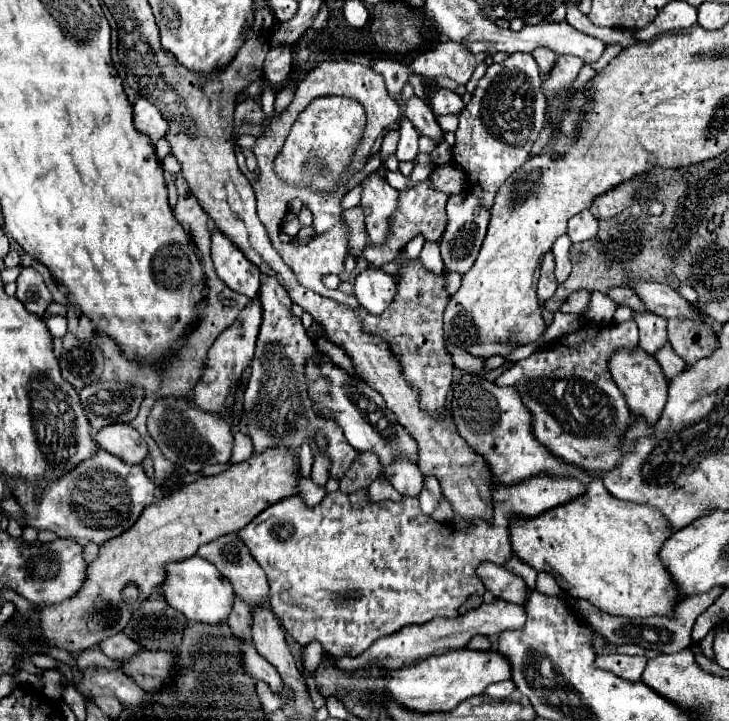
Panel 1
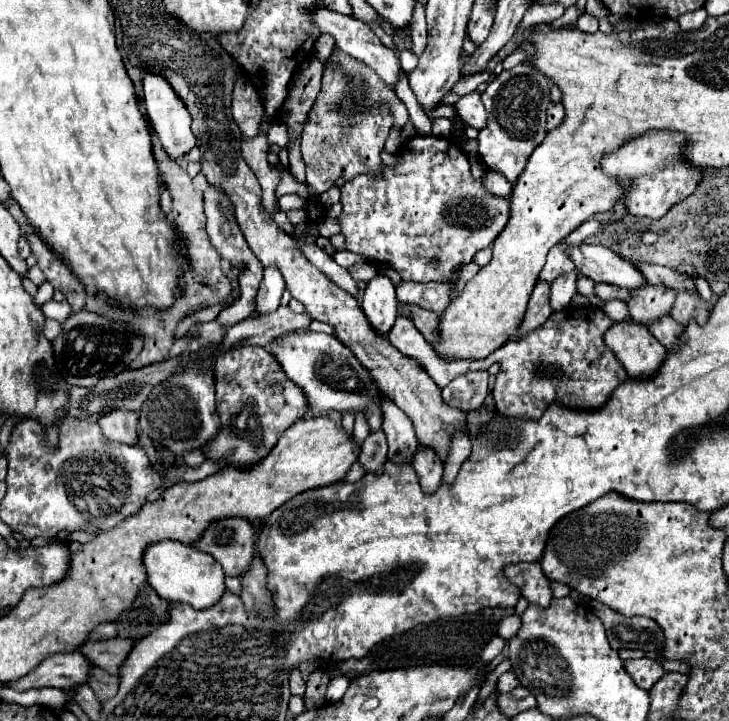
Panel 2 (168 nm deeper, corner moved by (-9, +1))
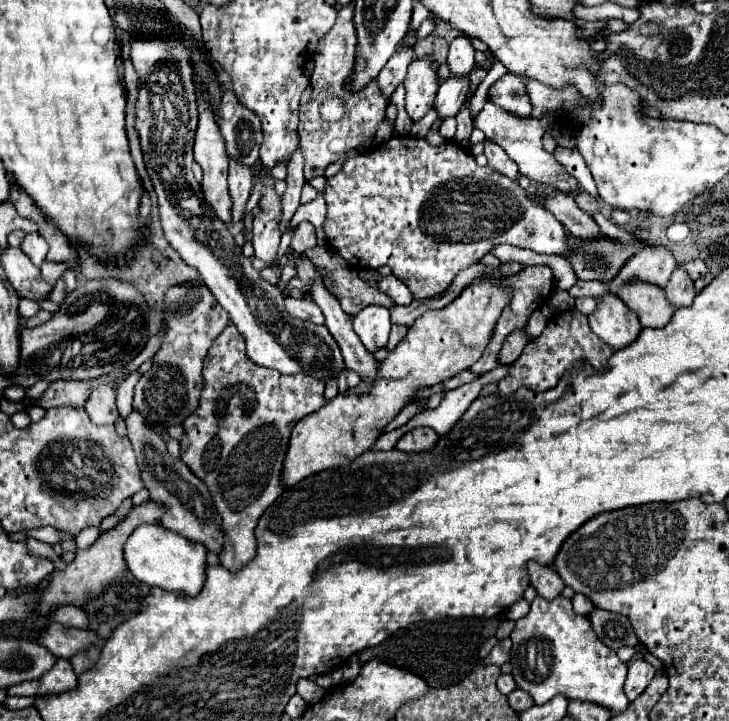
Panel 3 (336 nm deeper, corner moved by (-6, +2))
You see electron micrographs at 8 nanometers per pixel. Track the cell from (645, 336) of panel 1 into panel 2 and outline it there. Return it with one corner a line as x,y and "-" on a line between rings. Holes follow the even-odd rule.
644,284
636,290
630,290
630,298
626,300
630,318
642,324
648,324
660,316
666,316
674,304
676,292
666,286

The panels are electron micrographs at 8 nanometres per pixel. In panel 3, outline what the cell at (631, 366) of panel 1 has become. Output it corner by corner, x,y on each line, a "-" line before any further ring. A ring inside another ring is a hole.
611,293
601,297
599,309
589,315
589,325
593,333
615,351
621,351
637,341
643,329
639,317
629,307
625,307
617,295

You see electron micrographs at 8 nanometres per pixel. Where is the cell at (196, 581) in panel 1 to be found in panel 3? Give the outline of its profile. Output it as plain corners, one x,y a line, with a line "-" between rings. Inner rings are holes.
139,525
125,543
125,561
129,571
149,587
161,587
165,591
195,597
205,585
207,549
193,541
185,541
185,537
177,537
177,533
161,525

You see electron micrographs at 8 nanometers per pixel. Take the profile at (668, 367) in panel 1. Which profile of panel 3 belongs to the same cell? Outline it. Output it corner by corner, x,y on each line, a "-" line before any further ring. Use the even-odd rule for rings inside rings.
631,283
621,289
619,297
633,313
637,313
643,327
663,327
675,313
667,303
663,289
657,289
655,285

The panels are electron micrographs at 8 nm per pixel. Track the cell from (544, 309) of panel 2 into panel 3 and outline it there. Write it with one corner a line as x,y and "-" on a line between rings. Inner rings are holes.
523,327
523,329
515,329
515,331
505,339
503,349
501,349
501,353
499,353
499,361
503,361
503,363
513,363
513,361
521,355
521,351
525,349
527,343
529,343
529,337
527,337
525,327

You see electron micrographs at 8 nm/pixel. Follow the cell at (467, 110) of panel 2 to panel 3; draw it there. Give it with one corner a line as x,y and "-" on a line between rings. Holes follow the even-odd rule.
487,101
485,107
475,115
473,123
475,123
477,129
481,129
485,133
487,139
495,141
497,145
501,145
505,149
505,153
517,163
521,175
525,175
525,177
529,177
537,183
557,187
559,191
567,191
567,193
571,193
571,191
577,193
579,191
579,183
565,171
565,167
551,153
543,151
541,137
543,137
545,129
541,127
541,123
537,119
517,121
517,117
509,117
509,113
505,113
503,109
497,109
497,105

